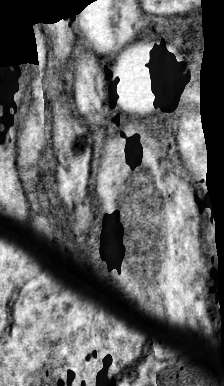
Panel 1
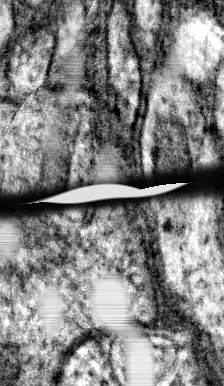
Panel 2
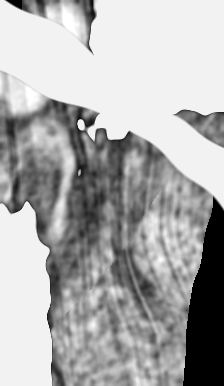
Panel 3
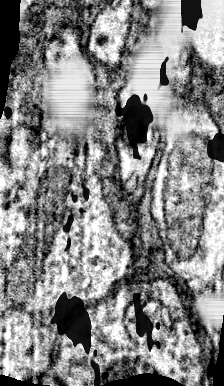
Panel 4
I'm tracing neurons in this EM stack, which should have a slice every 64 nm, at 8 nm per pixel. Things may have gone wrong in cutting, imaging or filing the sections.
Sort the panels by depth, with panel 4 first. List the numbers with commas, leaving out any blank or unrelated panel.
4, 1, 3, 2

